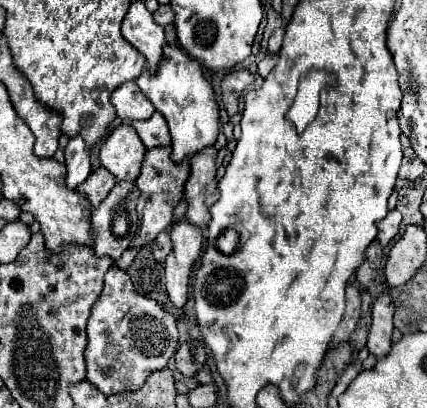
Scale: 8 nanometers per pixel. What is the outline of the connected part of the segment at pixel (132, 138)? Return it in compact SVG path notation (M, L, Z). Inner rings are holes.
M123 123L111 131L107 141L101 147L101 165L115 175L117 181L135 181L141 173L145 147L137 131Z

